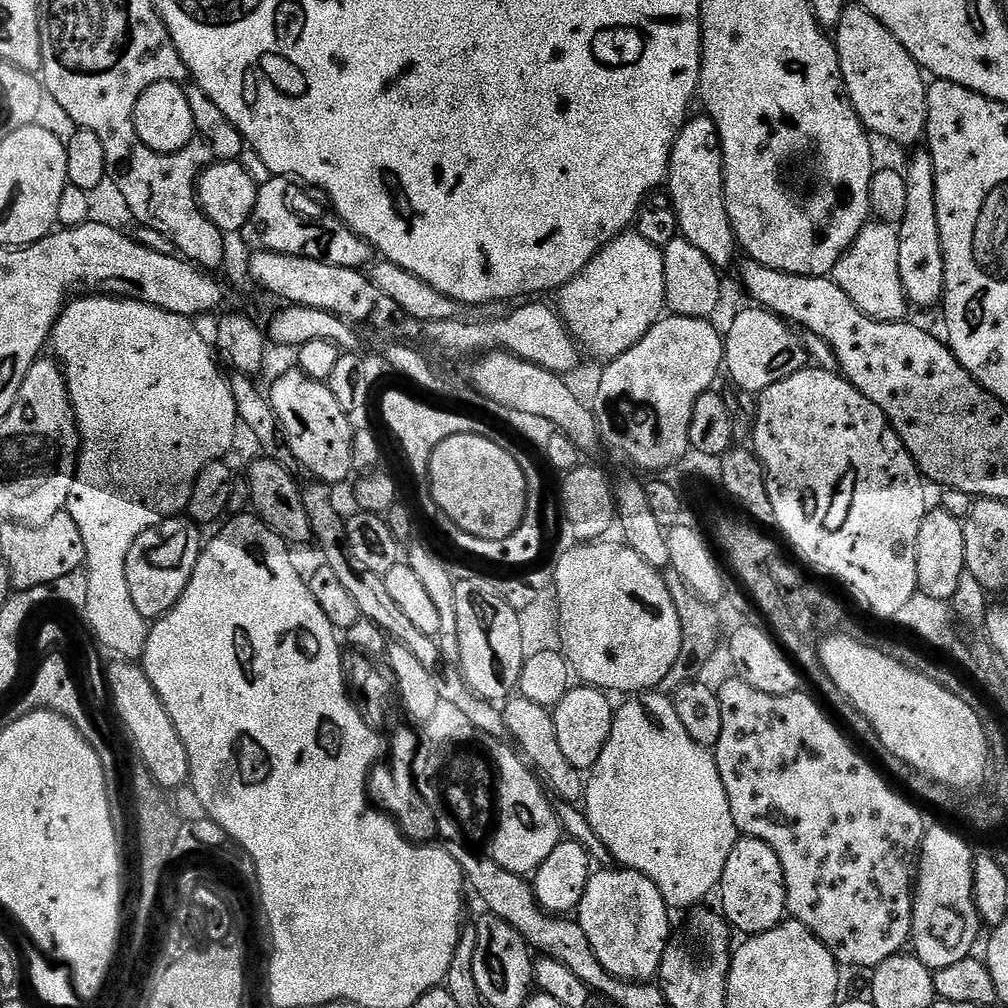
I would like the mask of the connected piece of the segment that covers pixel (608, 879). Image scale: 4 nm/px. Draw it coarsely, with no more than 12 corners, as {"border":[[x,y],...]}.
{"border":[[601,867],[578,909],[612,976],[659,973],[672,920],[658,886]]}

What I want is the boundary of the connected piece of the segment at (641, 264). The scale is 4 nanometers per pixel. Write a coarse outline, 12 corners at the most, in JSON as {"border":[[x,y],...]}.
{"border":[[612,239],[555,307],[614,360],[665,315],[663,251]]}

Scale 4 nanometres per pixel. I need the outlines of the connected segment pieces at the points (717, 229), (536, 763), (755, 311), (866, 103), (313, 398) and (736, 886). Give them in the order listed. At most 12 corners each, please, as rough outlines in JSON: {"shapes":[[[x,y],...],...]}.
{"shapes":[[[693,115],[666,191],[679,235],[714,266],[738,256],[718,126]],[[522,695],[502,711],[523,759],[561,801],[579,805],[586,776],[558,746],[552,712]],[[748,306],[724,339],[726,376],[761,393],[809,363],[780,317]],[[845,7],[834,43],[869,133],[921,143],[928,84],[874,14]],[[299,370],[270,399],[300,468],[329,486],[354,469],[354,424]],[[737,839],[719,896],[722,915],[750,937],[788,907],[778,854]]]}

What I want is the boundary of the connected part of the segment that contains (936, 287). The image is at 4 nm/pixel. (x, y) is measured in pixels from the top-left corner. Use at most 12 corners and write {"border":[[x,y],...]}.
{"border":[[932,155],[903,169],[900,273],[909,305],[944,298]]}

